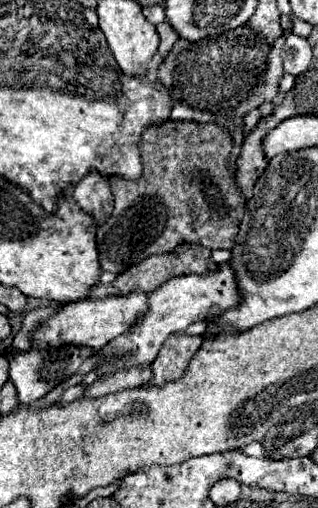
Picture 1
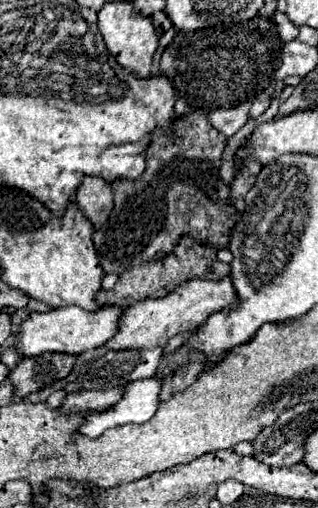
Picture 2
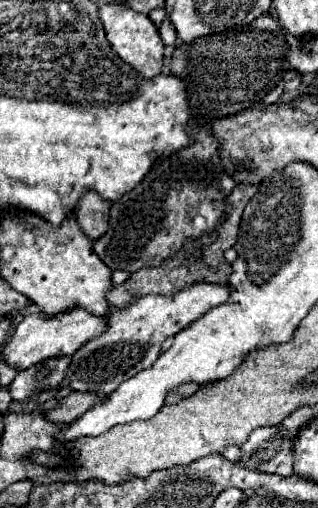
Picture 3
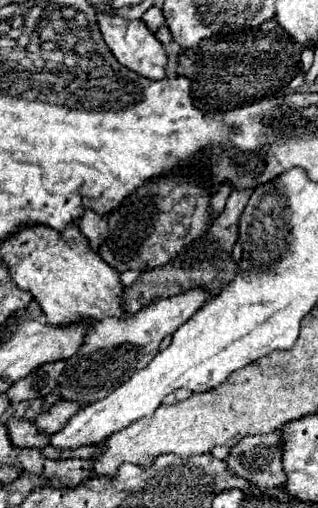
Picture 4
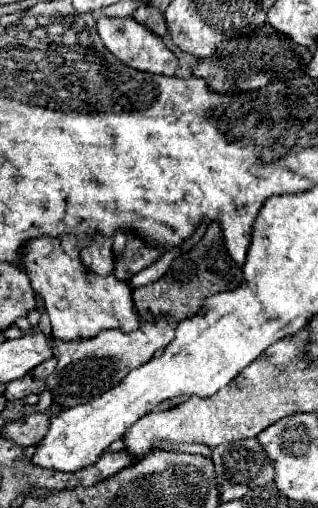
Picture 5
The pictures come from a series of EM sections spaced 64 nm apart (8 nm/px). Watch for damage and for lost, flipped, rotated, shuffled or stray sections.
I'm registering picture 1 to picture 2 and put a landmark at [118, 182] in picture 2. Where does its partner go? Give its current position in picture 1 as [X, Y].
[118, 190]

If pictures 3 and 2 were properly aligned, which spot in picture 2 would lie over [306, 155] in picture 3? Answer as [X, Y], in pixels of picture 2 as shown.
[302, 155]

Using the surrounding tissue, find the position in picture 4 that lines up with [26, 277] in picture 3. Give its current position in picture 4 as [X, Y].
[28, 278]

